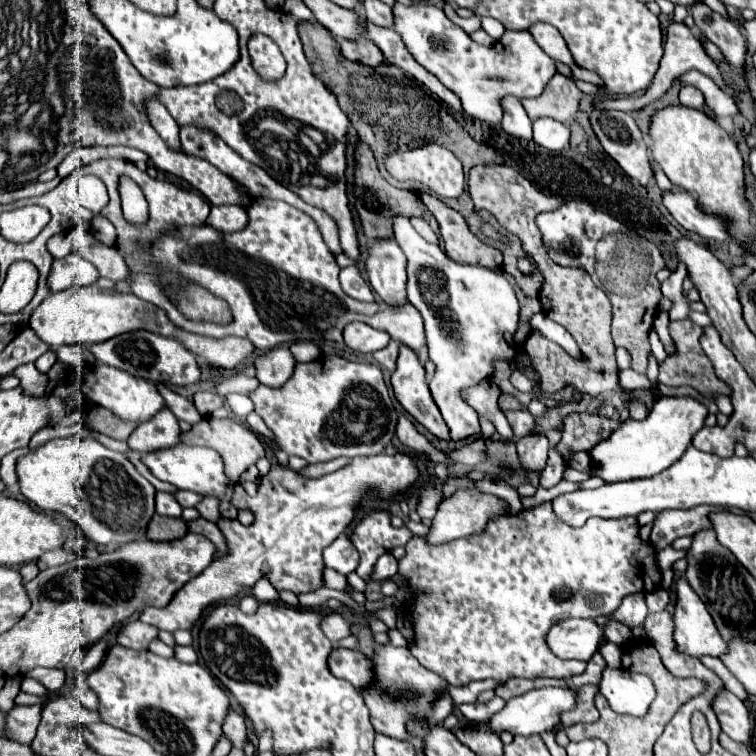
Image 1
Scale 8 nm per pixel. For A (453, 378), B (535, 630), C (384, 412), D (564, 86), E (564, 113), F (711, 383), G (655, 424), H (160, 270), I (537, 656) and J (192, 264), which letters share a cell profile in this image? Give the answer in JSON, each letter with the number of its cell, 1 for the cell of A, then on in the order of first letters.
{"A":1,"B":2,"C":3,"D":4,"E":4,"F":5,"G":6,"H":7,"I":2,"J":7}

